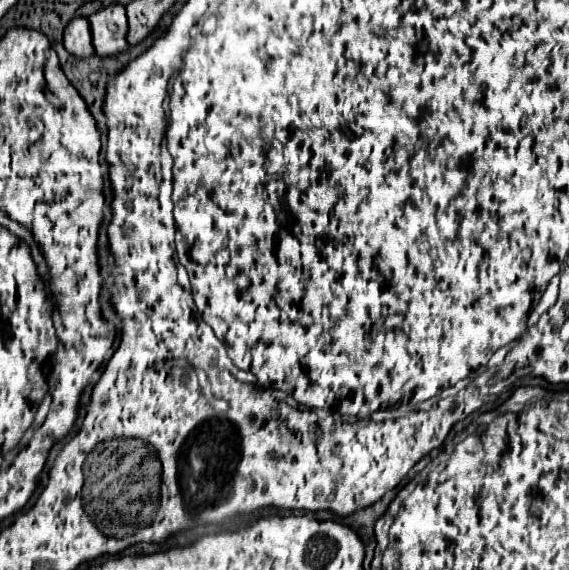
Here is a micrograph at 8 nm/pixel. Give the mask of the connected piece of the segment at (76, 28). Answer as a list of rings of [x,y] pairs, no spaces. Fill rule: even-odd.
[[[73,18],[73,22],[67,24],[63,44],[73,56],[79,56],[79,58],[89,58],[89,54],[95,54],[87,18]]]

